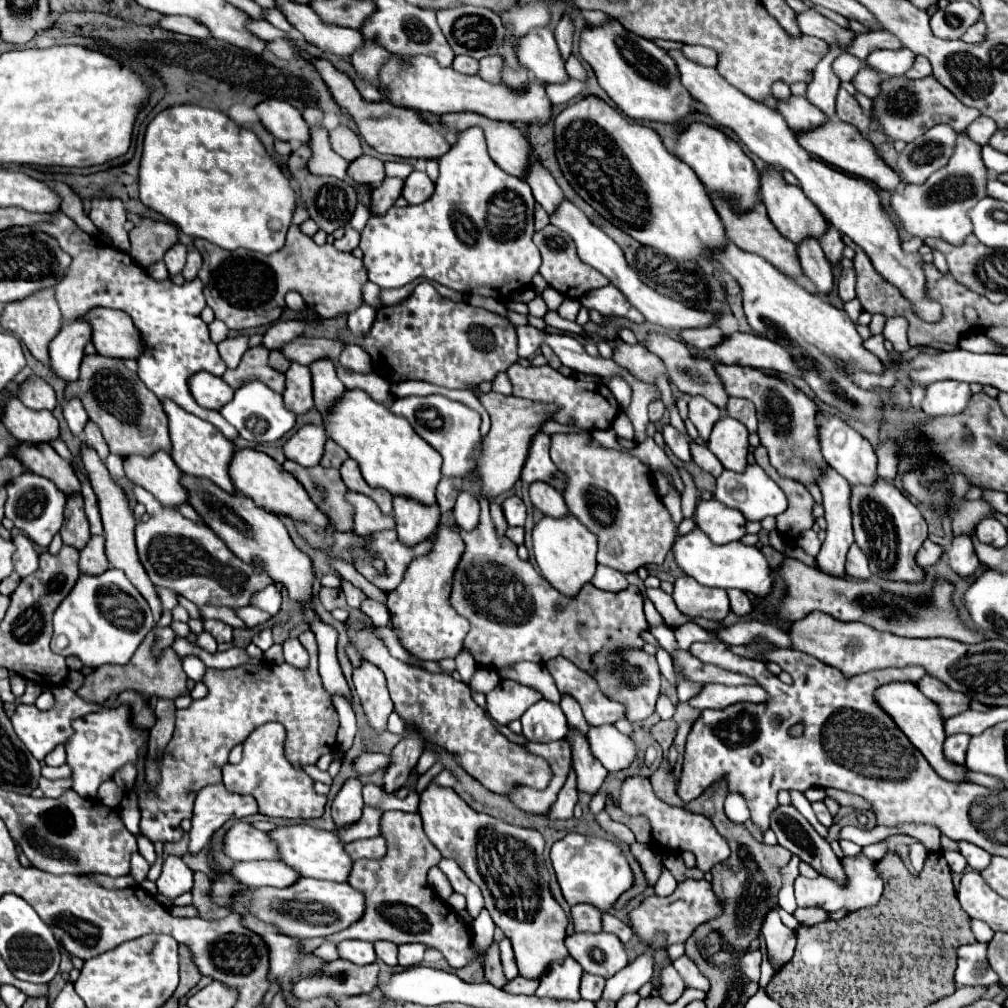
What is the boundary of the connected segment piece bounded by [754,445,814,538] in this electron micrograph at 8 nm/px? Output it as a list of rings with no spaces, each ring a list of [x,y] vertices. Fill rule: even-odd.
[[[762,445],[754,449],[754,457],[756,457],[756,463],[764,467],[766,475],[784,491],[784,495],[788,499],[788,509],[782,515],[776,517],[778,531],[782,533],[782,537],[799,537],[804,531],[812,528],[814,524],[812,515],[810,515],[810,509],[814,505],[812,495],[798,481],[778,475],[768,461],[768,451]],[[782,525],[784,525],[784,528],[782,528]]]

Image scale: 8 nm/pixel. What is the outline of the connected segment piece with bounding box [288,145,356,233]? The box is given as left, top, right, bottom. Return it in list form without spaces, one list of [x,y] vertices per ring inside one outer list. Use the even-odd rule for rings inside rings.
[[[300,145],[290,155],[288,169],[290,169],[292,177],[298,181],[300,199],[306,203],[310,219],[316,221],[322,231],[334,233],[338,227],[344,227],[352,219],[352,213],[354,213],[354,207],[356,207],[356,193],[354,193],[354,189],[348,183],[344,183],[344,181],[340,181],[336,177],[318,177],[318,175],[312,175],[308,171],[310,157],[312,157],[312,149],[308,145]]]

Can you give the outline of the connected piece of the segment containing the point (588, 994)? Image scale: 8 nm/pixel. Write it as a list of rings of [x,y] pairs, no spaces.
[[[584,973],[584,975],[582,975],[582,985],[580,985],[580,997],[586,999],[586,1001],[596,1003],[596,1001],[602,997],[604,983],[606,983],[606,981],[604,981],[602,977],[596,977],[596,975],[588,975],[588,973]]]

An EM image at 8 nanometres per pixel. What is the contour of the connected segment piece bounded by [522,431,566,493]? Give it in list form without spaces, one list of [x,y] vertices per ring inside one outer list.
[[[542,431],[538,435],[534,435],[526,465],[522,469],[522,479],[526,483],[542,481],[542,483],[552,485],[556,491],[564,493],[566,475],[562,471],[558,471],[558,467],[550,459],[550,435],[546,435]]]

